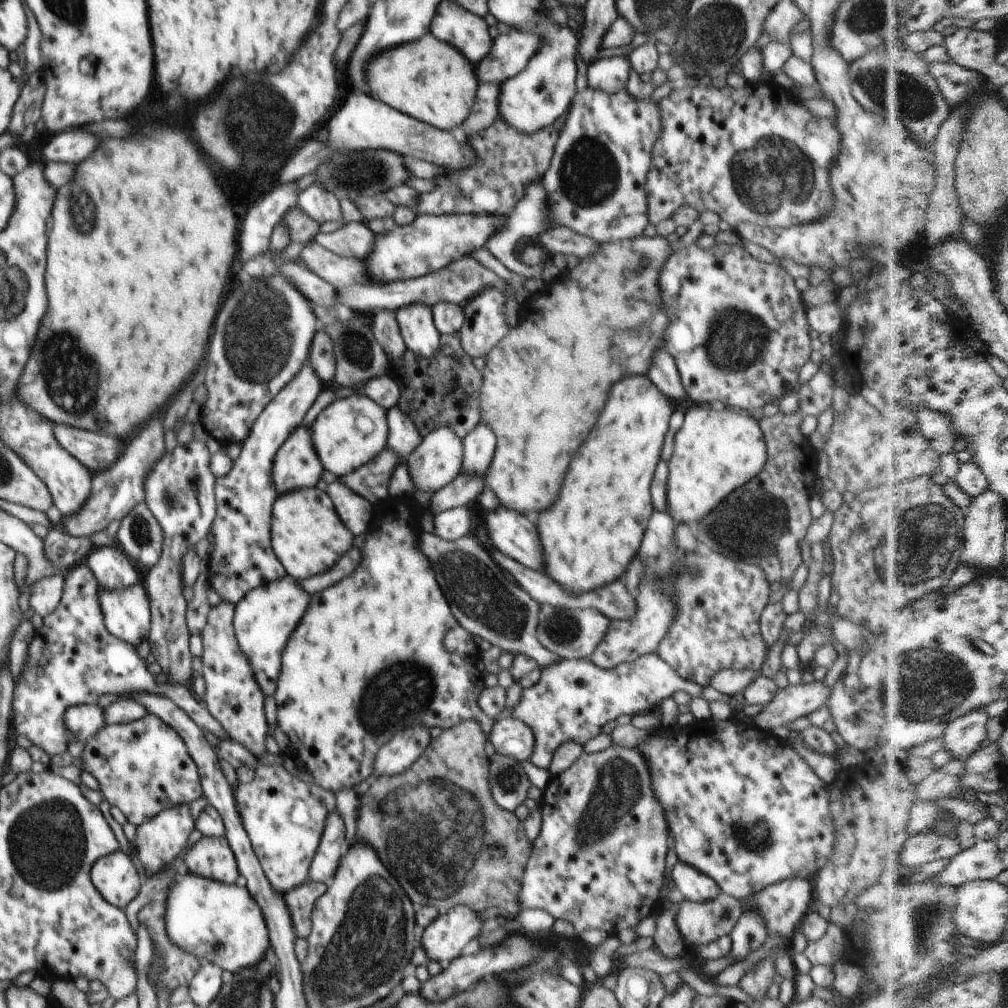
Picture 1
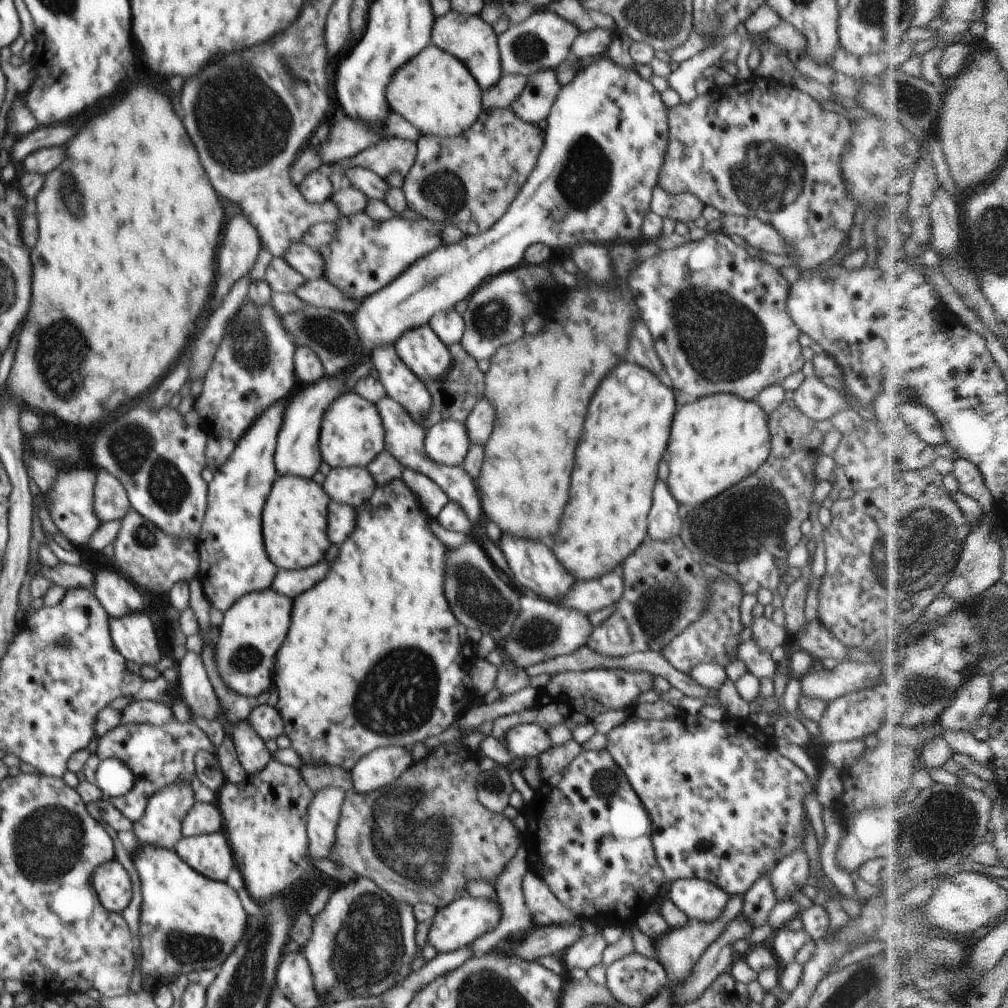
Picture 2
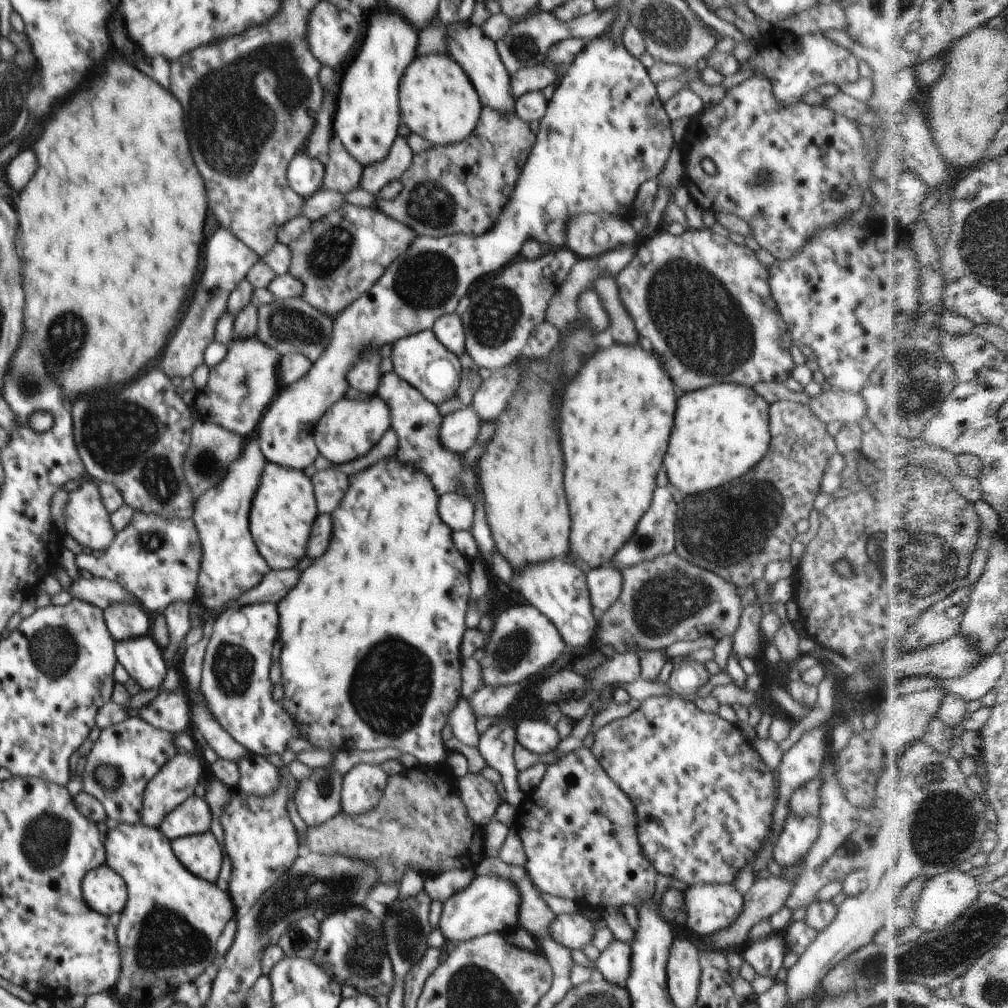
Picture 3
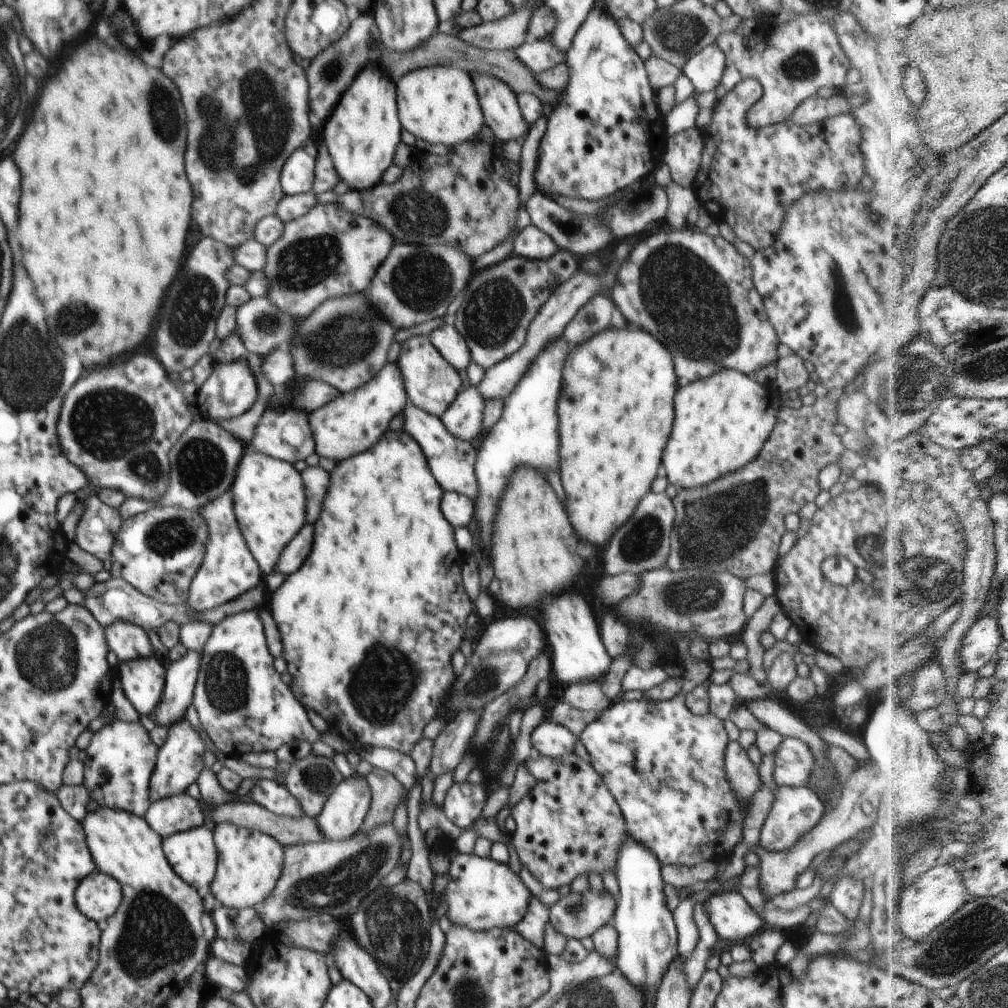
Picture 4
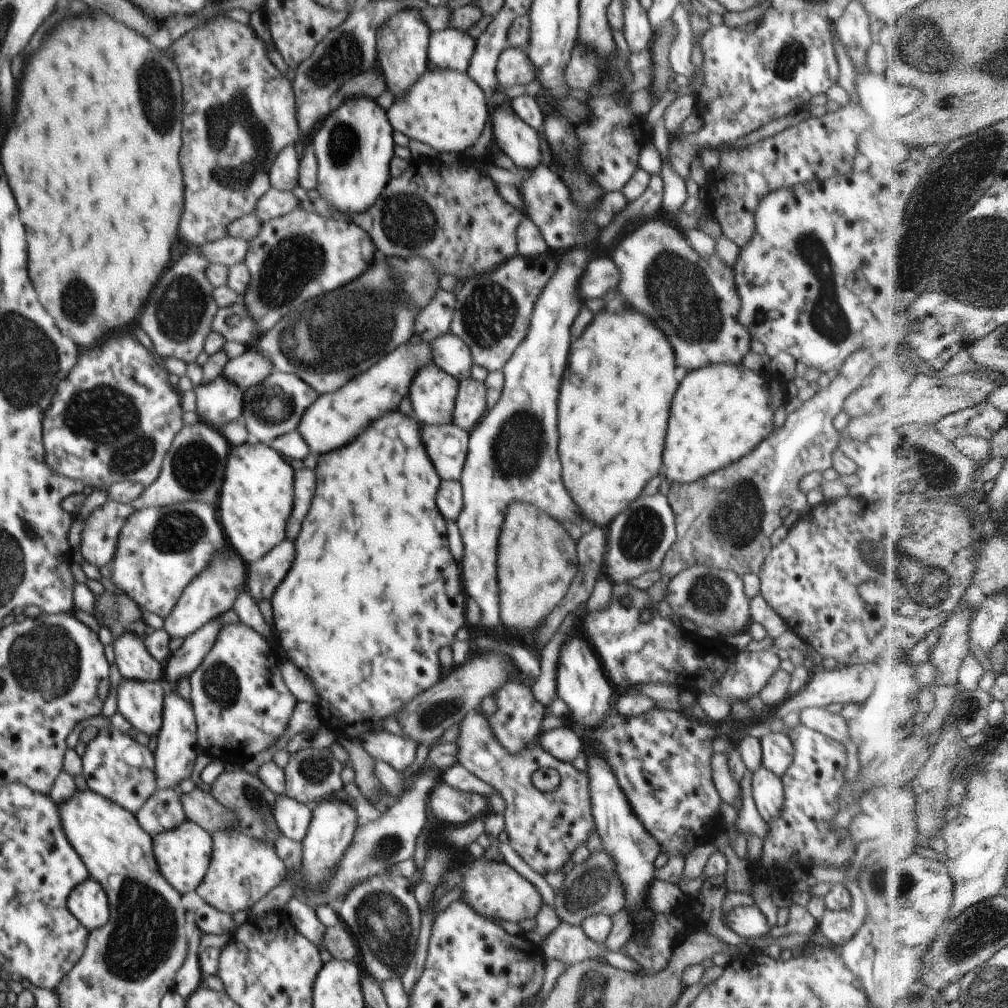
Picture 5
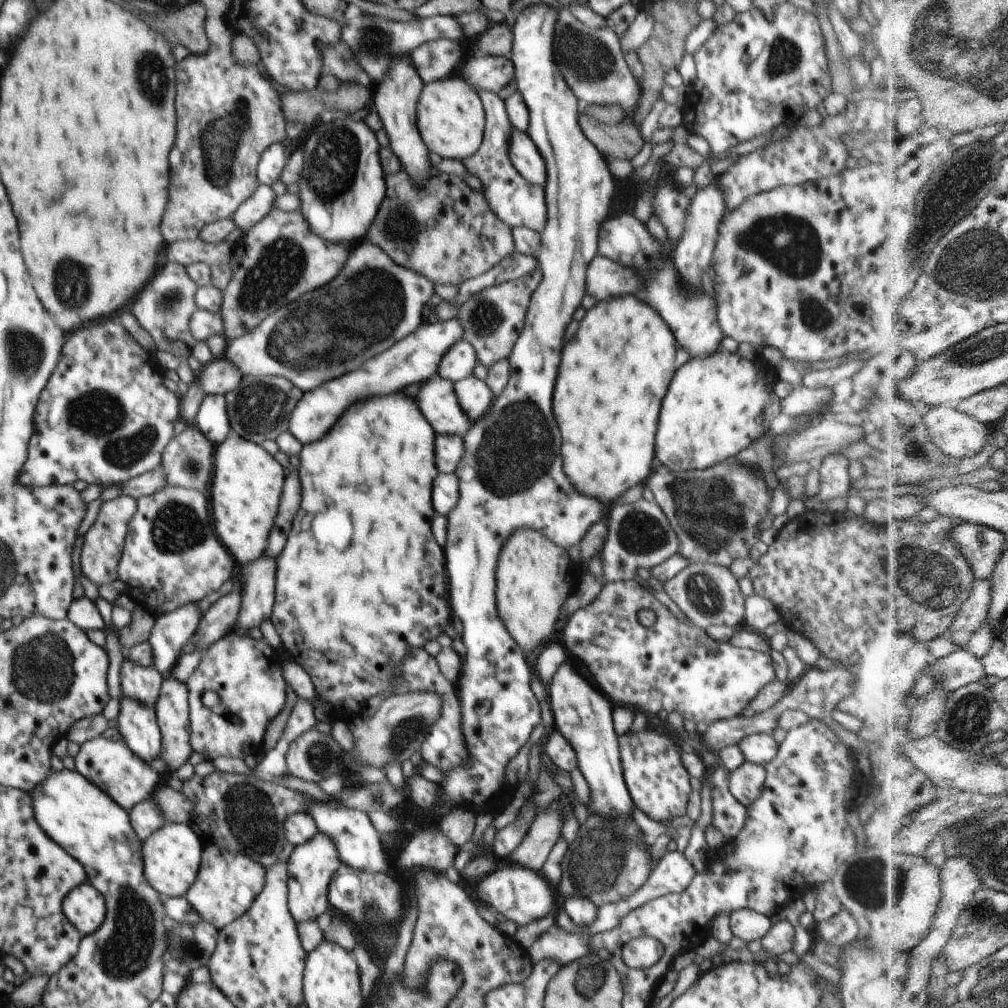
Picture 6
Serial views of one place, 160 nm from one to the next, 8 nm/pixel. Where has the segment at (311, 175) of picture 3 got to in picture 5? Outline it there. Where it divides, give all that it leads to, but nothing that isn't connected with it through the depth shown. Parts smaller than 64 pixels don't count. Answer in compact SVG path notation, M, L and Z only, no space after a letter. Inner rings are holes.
M294 145L283 148L274 159L269 172L269 183L279 191L291 191L299 184L300 159Z

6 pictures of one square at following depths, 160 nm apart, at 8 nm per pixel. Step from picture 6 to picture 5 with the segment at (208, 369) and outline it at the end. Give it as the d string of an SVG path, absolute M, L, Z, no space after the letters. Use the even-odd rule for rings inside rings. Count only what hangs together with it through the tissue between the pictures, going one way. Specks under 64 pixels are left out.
M248 347L242 356L230 359L223 374L242 390L264 382L273 372L273 364L254 348Z

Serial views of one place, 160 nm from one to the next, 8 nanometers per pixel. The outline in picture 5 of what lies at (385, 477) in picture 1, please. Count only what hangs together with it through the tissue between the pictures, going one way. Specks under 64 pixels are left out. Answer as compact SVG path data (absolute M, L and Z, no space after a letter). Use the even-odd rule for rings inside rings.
M302 468L295 470L293 511L286 525L286 539L295 540L301 531L302 523L311 507L311 502L315 497L316 488L315 470Z

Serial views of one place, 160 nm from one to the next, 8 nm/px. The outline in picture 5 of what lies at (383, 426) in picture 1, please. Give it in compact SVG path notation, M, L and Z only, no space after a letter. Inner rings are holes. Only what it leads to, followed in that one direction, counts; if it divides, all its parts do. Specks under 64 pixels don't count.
M430 343L401 344L392 354L374 364L368 372L356 376L338 390L324 393L311 404L302 415L296 430L304 437L315 455L338 450L358 438L376 418L396 411L402 399L407 396L410 383L420 367L432 361Z

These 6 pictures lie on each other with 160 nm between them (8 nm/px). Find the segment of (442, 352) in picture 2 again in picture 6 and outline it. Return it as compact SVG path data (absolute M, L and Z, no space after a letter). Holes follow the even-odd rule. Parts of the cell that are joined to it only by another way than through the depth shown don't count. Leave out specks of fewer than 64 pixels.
M439 374L421 383L414 400L436 435L457 434L463 437L472 426L472 421L458 404L453 382Z

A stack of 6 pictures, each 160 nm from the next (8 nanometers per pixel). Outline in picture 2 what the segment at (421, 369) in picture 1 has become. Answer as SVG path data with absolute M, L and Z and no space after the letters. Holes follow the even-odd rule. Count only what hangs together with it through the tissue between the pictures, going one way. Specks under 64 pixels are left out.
M461 343L451 344L448 348L451 354L451 368L448 369L445 376L436 378L436 380L434 378L421 380L432 397L430 409L419 420L421 426L426 420L426 430L444 419L454 419L459 423L466 424L472 409L480 399L484 398L485 374L478 369L477 360L464 350Z

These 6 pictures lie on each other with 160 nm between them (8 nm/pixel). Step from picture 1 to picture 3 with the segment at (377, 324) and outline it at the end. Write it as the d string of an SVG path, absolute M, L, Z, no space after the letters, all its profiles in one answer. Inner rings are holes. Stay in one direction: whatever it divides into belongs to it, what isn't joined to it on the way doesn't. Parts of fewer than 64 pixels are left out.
M394 371L382 374L376 396L380 397L390 409L391 427L395 430L399 440L396 454L399 462L422 471L433 484L438 496L462 489L463 494L466 494L474 502L475 513L473 514L473 525L470 532L476 539L482 562L487 561L492 566L495 542L486 520L483 494L477 482L476 467L468 467L463 461L462 455L446 450L446 447L440 444L438 433L441 430L443 418L438 411L438 407Z

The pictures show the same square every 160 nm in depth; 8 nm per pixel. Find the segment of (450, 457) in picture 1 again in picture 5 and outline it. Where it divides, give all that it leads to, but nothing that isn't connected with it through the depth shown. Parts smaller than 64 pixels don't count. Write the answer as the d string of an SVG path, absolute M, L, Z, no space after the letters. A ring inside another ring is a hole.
M471 376L459 381L452 422L470 433L487 411L486 385Z

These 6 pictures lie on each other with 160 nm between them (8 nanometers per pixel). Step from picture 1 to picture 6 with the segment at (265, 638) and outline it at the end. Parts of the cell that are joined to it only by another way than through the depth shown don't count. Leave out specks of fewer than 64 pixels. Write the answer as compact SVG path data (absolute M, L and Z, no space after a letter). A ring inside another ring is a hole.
M230 632L227 635L224 635L220 640L214 642L213 645L210 645L208 649L205 650L206 654L201 658L201 661L198 663L196 670L190 675L190 678L187 680L187 689L188 689L188 702L189 702L189 719L190 719L190 744L194 751L203 754L206 759L210 761L213 758L218 758L218 756L227 756L232 758L242 758L245 760L248 755L257 755L262 752L264 734L266 734L266 728L272 721L275 716L280 714L284 704L286 704L286 685L287 682L283 677L283 662L284 659L279 658L277 651L273 649L268 643L266 644L264 639L252 639L247 634L240 634ZM208 690L216 692L218 698L220 699L219 705L214 708L207 708L202 703L202 695Z

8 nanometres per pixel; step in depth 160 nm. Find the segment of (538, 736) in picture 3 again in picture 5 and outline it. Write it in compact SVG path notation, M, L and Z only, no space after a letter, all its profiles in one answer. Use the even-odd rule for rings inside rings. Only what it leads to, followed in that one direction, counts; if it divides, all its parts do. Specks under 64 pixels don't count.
M566 725L540 732L536 741L554 758L567 763L571 763L583 750L583 744L578 732Z

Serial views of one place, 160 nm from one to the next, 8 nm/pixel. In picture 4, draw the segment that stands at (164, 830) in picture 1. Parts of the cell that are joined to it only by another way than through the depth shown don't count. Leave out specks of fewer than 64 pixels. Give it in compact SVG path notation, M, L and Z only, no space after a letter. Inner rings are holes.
M185 718L169 727L168 734L165 744L158 749L155 767L149 782L149 795L152 803L184 793L190 784L196 782L204 768L202 756L206 751L206 746L195 728Z

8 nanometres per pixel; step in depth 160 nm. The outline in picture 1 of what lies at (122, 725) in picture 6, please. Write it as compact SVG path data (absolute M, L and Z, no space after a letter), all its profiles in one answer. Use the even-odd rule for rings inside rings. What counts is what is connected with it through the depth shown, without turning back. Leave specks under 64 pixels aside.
M143 583L118 590L99 586L99 590L98 600L108 632L135 647L148 640L151 612Z

